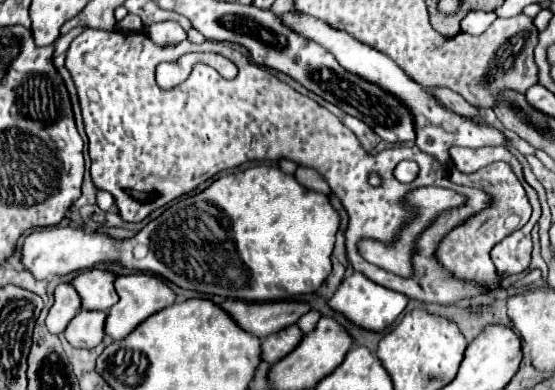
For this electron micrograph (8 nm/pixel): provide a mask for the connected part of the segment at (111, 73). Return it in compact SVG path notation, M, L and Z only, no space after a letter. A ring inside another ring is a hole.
M86 27L86 29L70 43L70 47L68 47L68 51L66 51L66 69L68 69L70 75L72 75L72 81L74 81L74 85L76 85L78 99L80 99L80 109L82 109L84 127L86 127L86 135L88 135L88 151L90 151L90 159L92 159L92 181L94 181L94 185L96 185L98 189L104 189L104 191L108 191L108 193L114 195L116 207L120 209L120 217L122 217L124 221L134 221L134 223L138 223L138 221L146 219L154 209L158 209L158 207L170 203L172 199L176 199L176 197L180 197L180 195L184 195L184 193L190 193L190 191L196 189L200 183L204 183L206 179L214 177L216 173L220 173L220 171L224 171L224 169L234 169L234 167L240 167L240 165L244 165L244 163L248 163L248 161L270 161L270 163L278 163L280 159L290 159L290 161L294 161L298 167L312 167L314 171L318 171L318 173L326 179L326 183L330 185L332 193L340 199L342 207L346 209L346 213L348 213L346 255L348 255L348 259L350 259L354 271L364 273L368 279L376 281L378 285L384 285L384 287L388 287L388 289L392 289L392 291L400 291L402 295L406 295L406 297L410 297L410 299L420 299L420 301L424 301L424 303L442 303L442 305L450 305L450 303L458 303L458 301L462 301L462 299L468 299L468 297L478 295L476 285L474 285L474 287L472 287L472 285L464 285L464 281L460 281L460 279L458 279L458 281L456 281L456 279L448 279L448 277L444 275L444 271L442 271L442 269L438 267L438 263L432 259L432 257L434 257L432 253L434 253L436 243L434 243L432 247L428 247L426 241L424 241L424 239L426 239L426 231L418 237L416 249L414 249L414 255L412 255L414 237L428 225L430 219L434 219L434 217L436 217L440 211L444 211L444 209L452 209L463 205L459 204L459 194L450 190L454 187L454 183L448 181L448 169L444 169L432 155L422 153L418 147L394 147L394 149L388 149L388 151L380 151L378 155L366 153L364 148L358 143L358 139L354 133L340 122L337 117L334 117L328 109L320 107L320 105L318 105L314 99L310 99L308 95L298 93L298 91L292 89L288 83L280 81L274 73L270 73L270 71L262 69L260 65L252 63L252 59L250 59L246 53L242 53L242 51L238 51L238 49L232 49L232 47L228 47L226 43L220 43L220 41L206 41L206 43L202 43L202 45L194 45L194 43L190 43L188 39L184 39L184 41L180 41L180 43L176 43L176 45L152 45L152 41L148 41L148 35L146 35L146 33L138 33L138 31L100 31L100 29L90 29L90 27ZM190 51L212 51L212 53L218 53L218 55L228 57L228 59L238 67L236 79L224 79L213 68L204 64L197 64L188 77L188 81L184 81L180 87L170 89L170 91L160 89L160 87L156 85L156 79L154 79L154 69L156 69L158 61L176 59L176 57L180 57L180 55L184 55L184 53L190 53ZM402 159L416 161L416 163L422 167L422 185L436 185L436 187L446 187L446 189L418 187L418 189L414 189L414 191L408 191L410 185L408 185L408 183L400 183L400 181L394 177L394 167L396 167ZM371 173L380 175L380 179L382 179L382 185L380 185L380 187L372 187L372 185L368 183L368 177ZM124 189L134 189L134 191L148 193L150 199L140 201L140 199L132 197L130 193L126 193Z

